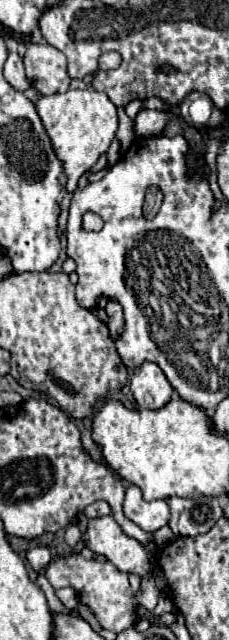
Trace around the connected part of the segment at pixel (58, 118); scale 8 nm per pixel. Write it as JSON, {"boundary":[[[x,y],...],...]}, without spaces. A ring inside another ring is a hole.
{"boundary":[[[68,90],[64,94],[42,96],[36,102],[36,110],[52,140],[56,156],[64,162],[64,172],[68,176],[66,200],[62,201],[57,226],[57,234],[60,237],[64,234],[67,225],[72,190],[78,186],[78,178],[98,162],[100,154],[108,150],[118,130],[118,116],[116,116],[116,106],[108,100],[108,96],[96,90]]]}

